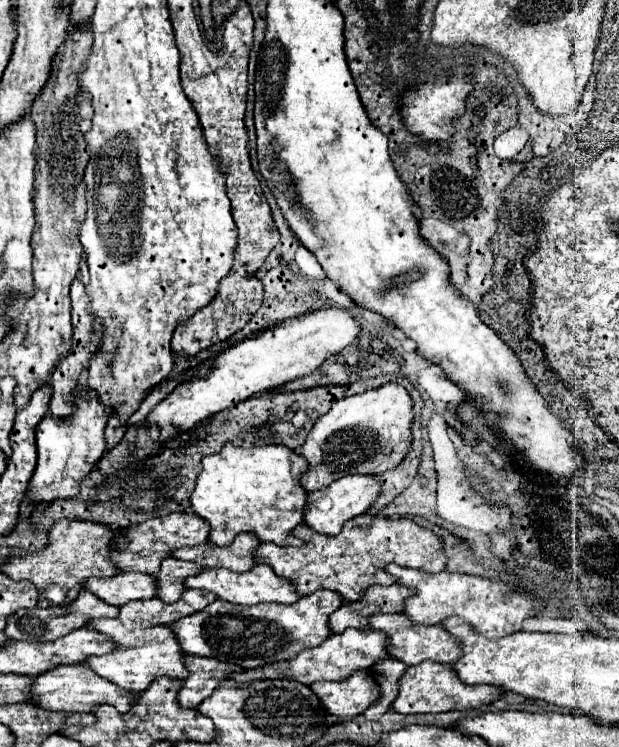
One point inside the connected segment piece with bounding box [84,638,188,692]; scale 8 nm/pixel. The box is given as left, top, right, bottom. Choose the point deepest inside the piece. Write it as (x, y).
(133, 669)

